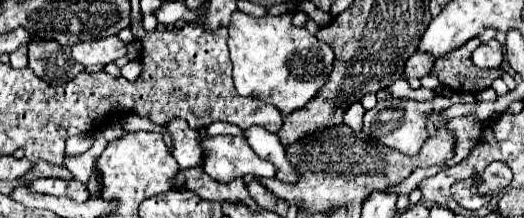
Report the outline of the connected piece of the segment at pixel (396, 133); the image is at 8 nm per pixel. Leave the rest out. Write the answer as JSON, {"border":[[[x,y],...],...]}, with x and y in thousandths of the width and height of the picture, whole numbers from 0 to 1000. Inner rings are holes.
{"border":[[[834,445],[823,472],[800,472],[800,463],[777,463],[777,454],[742,454],[742,463],[723,463],[712,500],[697,509],[697,564],[693,564],[693,610],[712,628],[716,647],[769,702],[769,711],[796,711],[803,665],[811,656],[815,583],[811,583],[811,537],[823,528],[826,509],[842,509],[857,482],[865,482],[876,445]]]}

